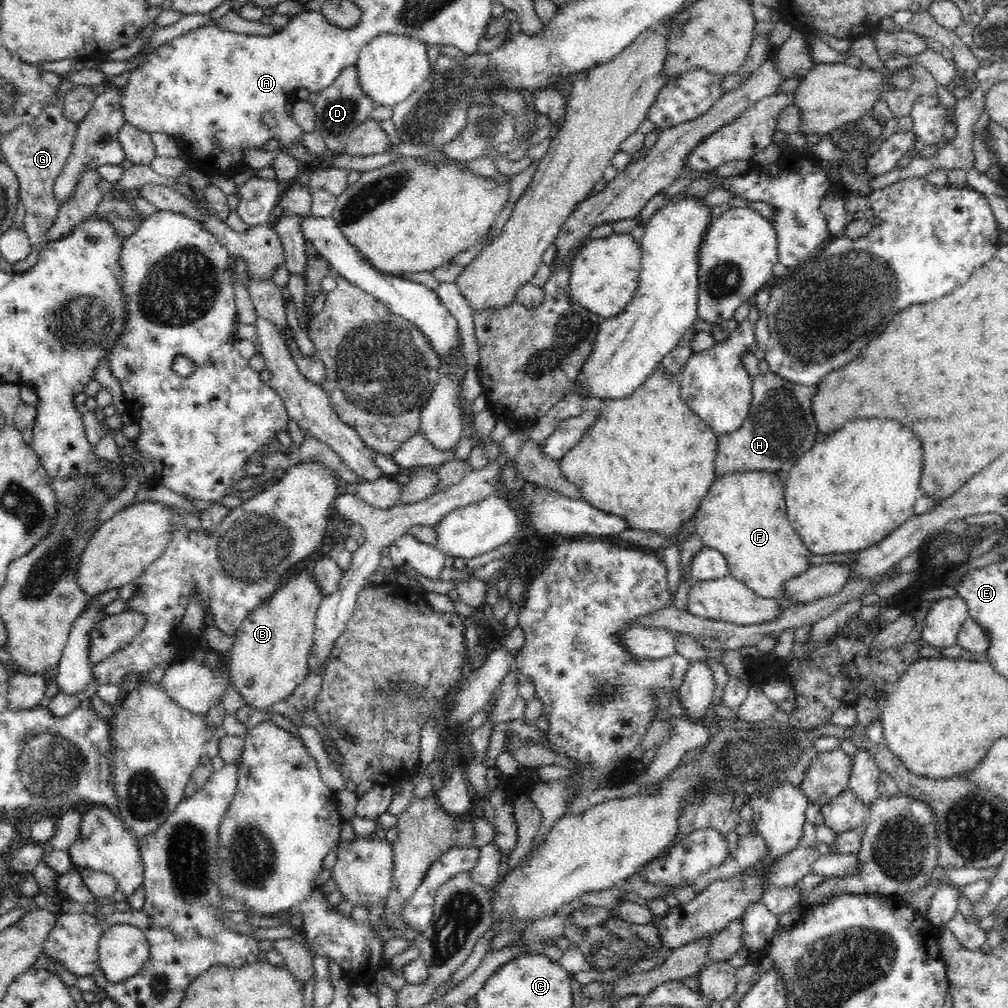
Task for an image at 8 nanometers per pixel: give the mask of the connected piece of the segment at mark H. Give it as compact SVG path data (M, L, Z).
M760 373L752 380L751 409L740 430L718 438L714 477L740 471L772 471L784 482L790 470L816 440L816 420L812 401L818 385L790 382L776 373Z

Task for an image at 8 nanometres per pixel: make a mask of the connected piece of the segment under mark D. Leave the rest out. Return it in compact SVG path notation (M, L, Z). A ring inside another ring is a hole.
M356 66L344 68L340 77L331 86L317 94L313 105L316 115L315 131L324 138L328 149L337 154L345 150L352 130L371 118L372 110L376 106L375 102L362 91Z

